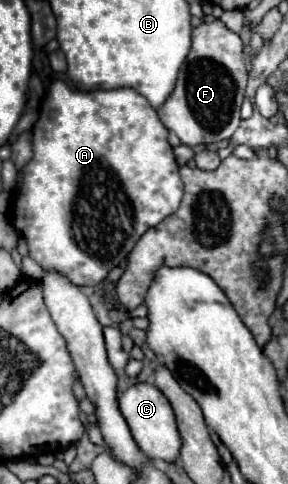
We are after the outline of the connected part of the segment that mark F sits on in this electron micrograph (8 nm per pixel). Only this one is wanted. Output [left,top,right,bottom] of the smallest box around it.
[158,20,248,146]

